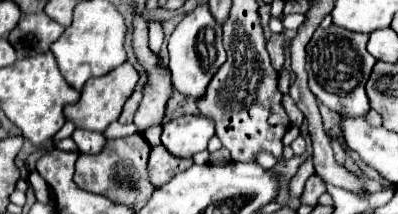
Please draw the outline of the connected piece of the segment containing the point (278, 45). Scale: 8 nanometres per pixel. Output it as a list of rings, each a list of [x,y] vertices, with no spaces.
[[[284,30],[282,34],[272,34],[266,44],[272,64],[278,72],[282,72],[282,68],[284,68],[284,44],[290,42],[294,38],[294,34],[296,34],[296,30]]]

